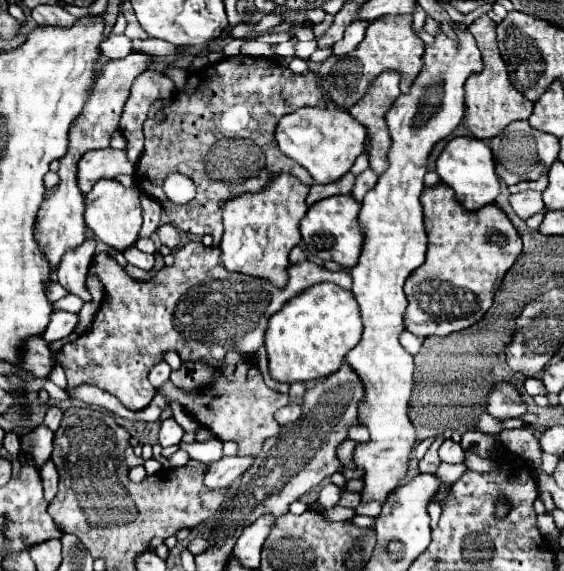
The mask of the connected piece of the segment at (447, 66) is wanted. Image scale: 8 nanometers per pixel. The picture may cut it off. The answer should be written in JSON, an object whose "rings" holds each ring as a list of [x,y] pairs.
{"rings":[[[439,31],[435,43],[425,47],[423,63],[411,91],[399,95],[387,111],[387,125],[391,131],[389,169],[379,175],[377,185],[363,199],[359,223],[365,231],[365,245],[357,265],[351,269],[351,291],[359,303],[365,327],[361,341],[345,359],[365,389],[359,401],[359,425],[367,427],[369,441],[357,443],[353,449],[355,469],[363,471],[363,489],[359,491],[361,503],[383,503],[387,499],[407,475],[409,455],[417,441],[409,417],[415,361],[399,343],[399,335],[405,331],[407,309],[403,283],[411,271],[423,263],[427,249],[423,209],[419,203],[419,195],[425,189],[423,175],[427,173],[427,157],[435,143],[451,135],[461,123],[465,115],[463,85],[471,73],[481,71],[481,51],[469,31],[457,31],[457,43]]]}

